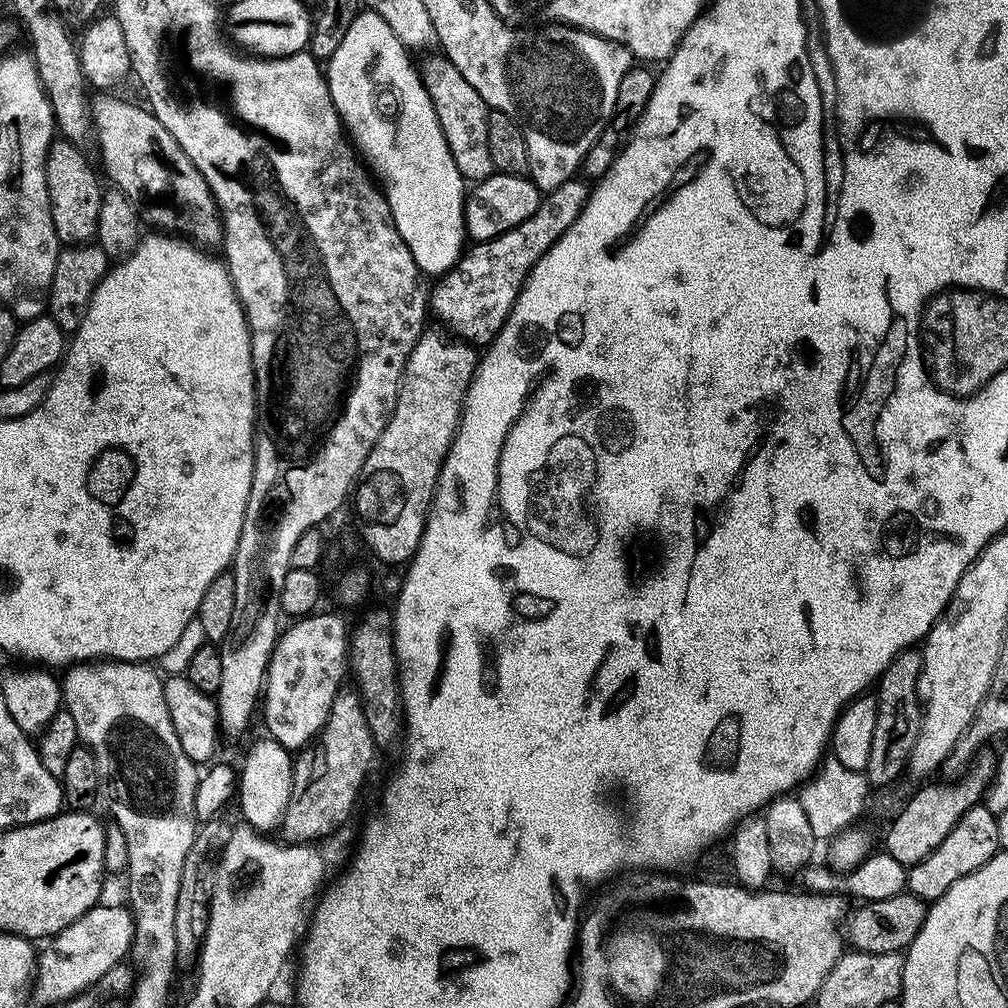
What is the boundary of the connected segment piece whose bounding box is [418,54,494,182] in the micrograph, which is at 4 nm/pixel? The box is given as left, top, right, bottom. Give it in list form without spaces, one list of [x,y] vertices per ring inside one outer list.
[[[432,54],[428,61],[419,65],[418,71],[421,80],[424,81],[426,90],[430,94],[430,102],[436,111],[438,122],[442,126],[442,134],[450,146],[450,154],[454,158],[454,166],[458,166],[460,175],[468,182],[479,182],[493,175],[492,159],[490,158],[490,146],[486,138],[486,126],[488,125],[489,107],[458,74],[458,66],[450,62],[443,54]]]

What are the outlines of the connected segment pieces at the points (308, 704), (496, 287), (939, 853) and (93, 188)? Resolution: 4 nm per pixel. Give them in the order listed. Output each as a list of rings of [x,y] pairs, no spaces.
[[[323,612],[289,623],[292,625],[289,628],[287,625],[281,631],[272,651],[272,660],[268,663],[268,674],[262,693],[262,716],[264,712],[267,735],[289,750],[303,750],[320,735],[330,714],[330,702],[334,702],[337,688],[346,680],[350,624],[340,616],[331,616],[330,613]]]
[[[580,178],[562,182],[562,186],[543,193],[538,210],[534,210],[534,214],[530,214],[530,218],[526,218],[526,222],[522,222],[516,228],[511,228],[502,234],[498,234],[492,240],[481,240],[473,243],[471,245],[473,248],[470,249],[471,247],[469,247],[457,263],[433,283],[437,283],[433,288],[431,285],[431,315],[433,317],[436,315],[441,320],[439,323],[451,335],[473,346],[491,344],[492,339],[500,333],[506,318],[511,314],[514,302],[520,293],[520,288],[524,285],[525,280],[528,279],[528,274],[532,271],[532,267],[543,258],[546,250],[550,250],[550,246],[554,246],[554,242],[558,242],[558,238],[562,234],[566,234],[566,230],[570,230],[570,226],[574,226],[578,214],[582,214],[582,210],[588,205],[589,191],[589,185],[584,185]]]
[[[984,802],[966,810],[966,814],[958,818],[954,830],[950,830],[950,834],[942,838],[941,844],[929,856],[922,858],[922,862],[907,869],[907,891],[922,901],[931,902],[942,898],[942,894],[946,894],[946,890],[950,890],[950,886],[954,886],[958,878],[966,878],[966,874],[974,874],[982,866],[986,866],[986,862],[990,862],[990,858],[1001,851],[996,817]]]
[[[63,138],[53,139],[45,160],[47,170],[47,198],[56,208],[50,208],[50,218],[61,245],[83,245],[96,235],[98,210],[102,198],[102,187],[90,168],[85,156],[75,143]]]

